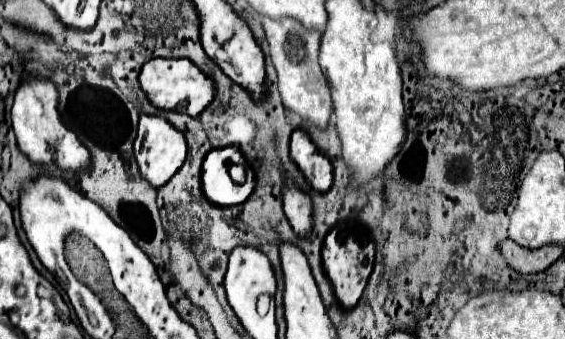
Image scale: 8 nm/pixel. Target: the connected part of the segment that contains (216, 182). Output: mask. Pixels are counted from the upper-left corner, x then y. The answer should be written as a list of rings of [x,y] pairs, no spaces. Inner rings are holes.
[[[222,147],[222,149],[212,149],[202,165],[202,189],[204,195],[214,203],[214,205],[238,205],[244,203],[252,189],[256,187],[254,175],[248,175],[248,181],[244,185],[232,183],[228,175],[230,163],[236,159],[236,163],[246,165],[244,155],[240,153],[238,147]]]

